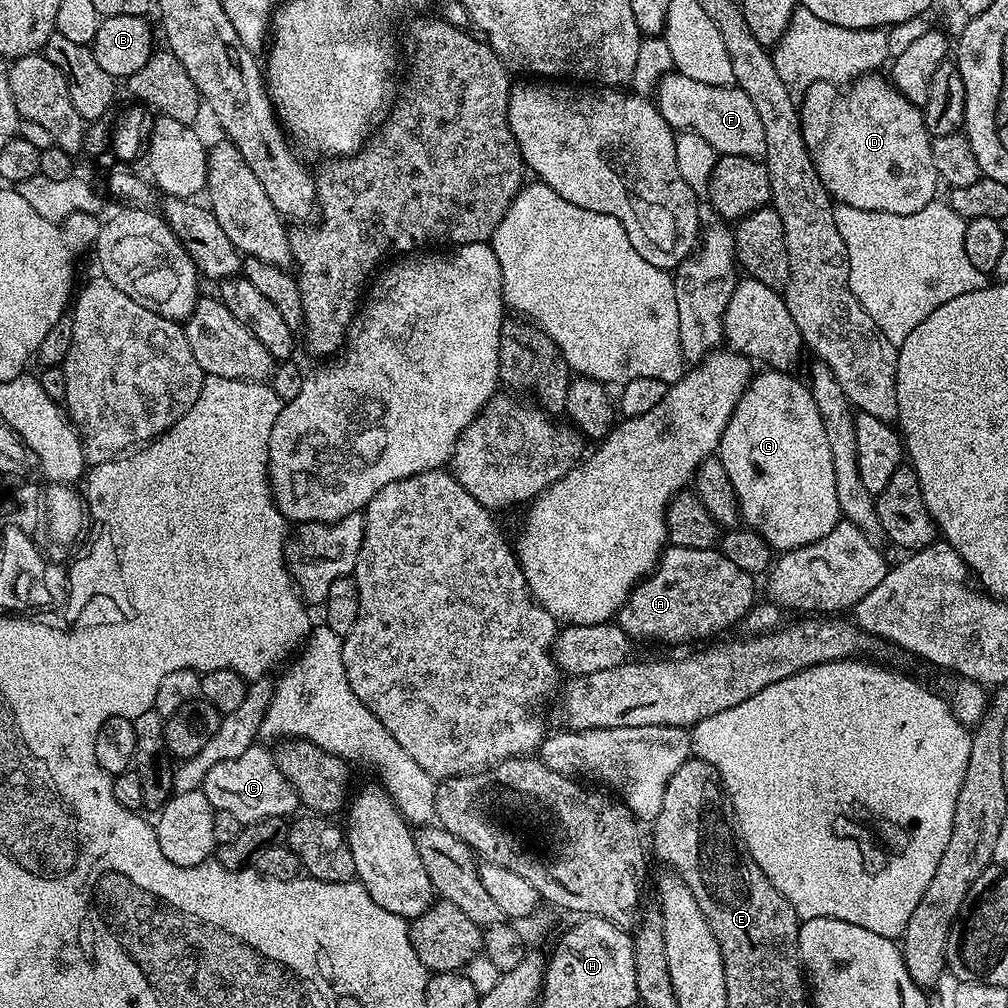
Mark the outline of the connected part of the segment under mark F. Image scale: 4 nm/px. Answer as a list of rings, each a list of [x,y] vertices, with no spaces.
[[[669,74],[659,80],[654,92],[654,103],[671,128],[706,138],[706,142],[710,142],[710,146],[714,146],[720,156],[764,159],[766,134],[758,119],[758,110],[754,110],[754,102],[746,98],[742,89],[726,84],[694,82],[685,80],[679,74]]]

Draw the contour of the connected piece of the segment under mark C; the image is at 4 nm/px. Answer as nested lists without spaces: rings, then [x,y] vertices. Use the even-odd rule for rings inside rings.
[[[254,746],[250,750],[245,750],[239,758],[230,758],[230,762],[218,762],[218,766],[212,767],[210,774],[206,774],[202,785],[202,791],[206,794],[206,798],[210,798],[213,808],[218,812],[226,810],[234,814],[234,818],[238,818],[242,826],[256,824],[259,820],[266,818],[278,818],[279,816],[288,818],[297,811],[295,808],[298,808],[296,791],[292,789],[292,784],[286,778],[286,774],[282,774],[282,770],[276,765],[275,755],[260,747],[264,746]]]

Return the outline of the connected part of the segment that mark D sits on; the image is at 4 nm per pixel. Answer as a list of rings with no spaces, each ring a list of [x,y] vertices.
[[[869,74],[861,76],[858,80],[853,80],[843,90],[836,86],[813,86],[803,93],[800,109],[800,125],[802,126],[802,138],[806,142],[806,150],[812,159],[814,170],[822,182],[822,186],[828,191],[836,204],[845,204],[858,210],[870,210],[871,212],[885,212],[886,214],[914,214],[922,210],[922,206],[932,203],[937,199],[936,184],[938,177],[934,166],[934,154],[932,153],[933,137],[928,134],[928,127],[924,124],[923,111],[917,105],[911,104],[901,92],[896,89],[896,85],[891,79],[880,77],[880,74]]]

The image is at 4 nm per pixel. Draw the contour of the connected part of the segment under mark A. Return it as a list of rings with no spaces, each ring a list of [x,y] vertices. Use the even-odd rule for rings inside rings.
[[[668,546],[661,552],[659,564],[620,607],[618,623],[636,642],[657,640],[660,644],[684,644],[687,640],[704,640],[739,625],[754,607],[756,583],[754,577],[746,574],[746,570],[738,570],[716,548]]]

